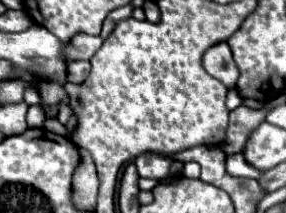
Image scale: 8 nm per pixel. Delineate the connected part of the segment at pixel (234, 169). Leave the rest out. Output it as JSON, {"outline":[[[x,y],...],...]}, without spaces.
{"outline":[[[233,154],[227,158],[227,174],[245,176],[245,178],[259,178],[261,176],[261,172],[253,170],[253,166],[245,166],[241,154]]]}

